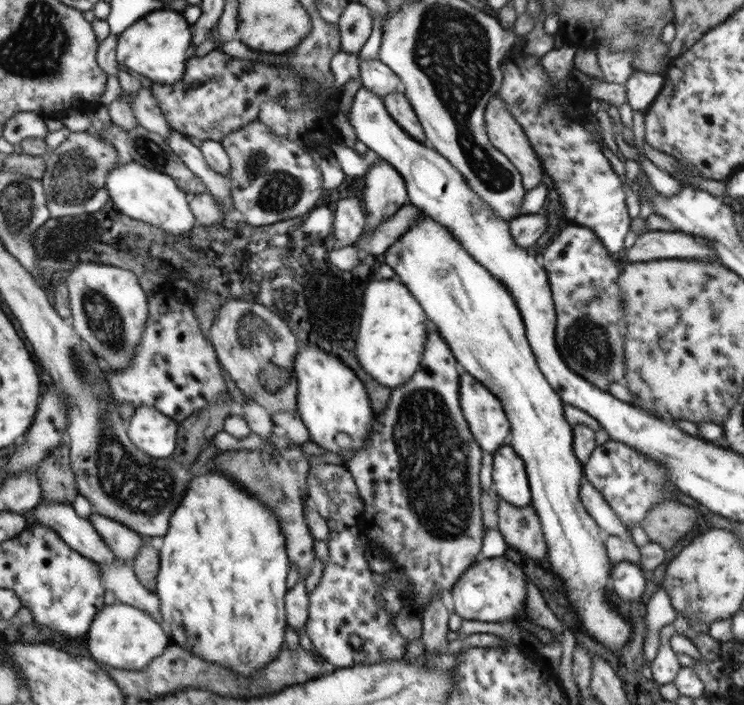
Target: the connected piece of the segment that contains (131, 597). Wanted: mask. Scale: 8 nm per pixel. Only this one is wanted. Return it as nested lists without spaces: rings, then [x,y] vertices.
[[[100,563],[98,565],[103,587],[114,594],[116,602],[129,604],[147,612],[156,622],[165,625],[157,593],[141,585],[130,563]]]

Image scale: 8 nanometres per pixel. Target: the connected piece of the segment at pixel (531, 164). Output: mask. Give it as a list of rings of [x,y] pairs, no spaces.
[[[498,94],[486,105],[485,125],[489,141],[514,163],[527,192],[536,188],[543,180],[541,160]]]

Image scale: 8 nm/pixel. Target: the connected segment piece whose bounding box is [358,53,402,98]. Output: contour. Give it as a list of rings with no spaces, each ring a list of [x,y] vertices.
[[[359,53],[359,67],[360,78],[362,84],[367,89],[370,89],[372,93],[384,98],[388,93],[394,93],[395,90],[401,89],[401,80],[397,77],[397,74],[388,68],[380,59],[360,59]]]

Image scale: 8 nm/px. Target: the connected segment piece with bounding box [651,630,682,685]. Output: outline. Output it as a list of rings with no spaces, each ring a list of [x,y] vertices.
[[[671,630],[662,632],[659,638],[657,655],[651,662],[653,678],[659,685],[670,684],[670,682],[673,682],[678,671],[682,667],[677,654],[674,653],[674,651],[672,651],[672,647],[670,647],[669,639],[671,635]]]

